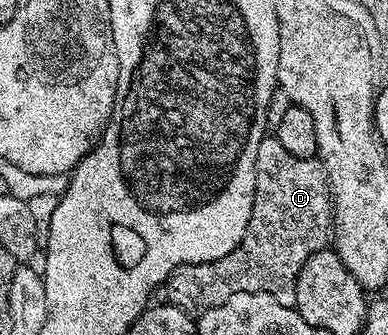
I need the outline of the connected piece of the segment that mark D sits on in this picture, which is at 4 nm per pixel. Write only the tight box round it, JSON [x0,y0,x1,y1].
[166,135,333,314]

